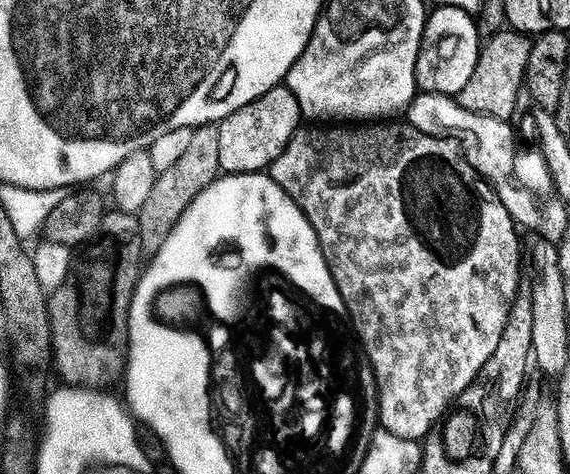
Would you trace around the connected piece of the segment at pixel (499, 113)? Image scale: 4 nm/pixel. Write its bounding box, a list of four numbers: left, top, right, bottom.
[457,35,529,121]

